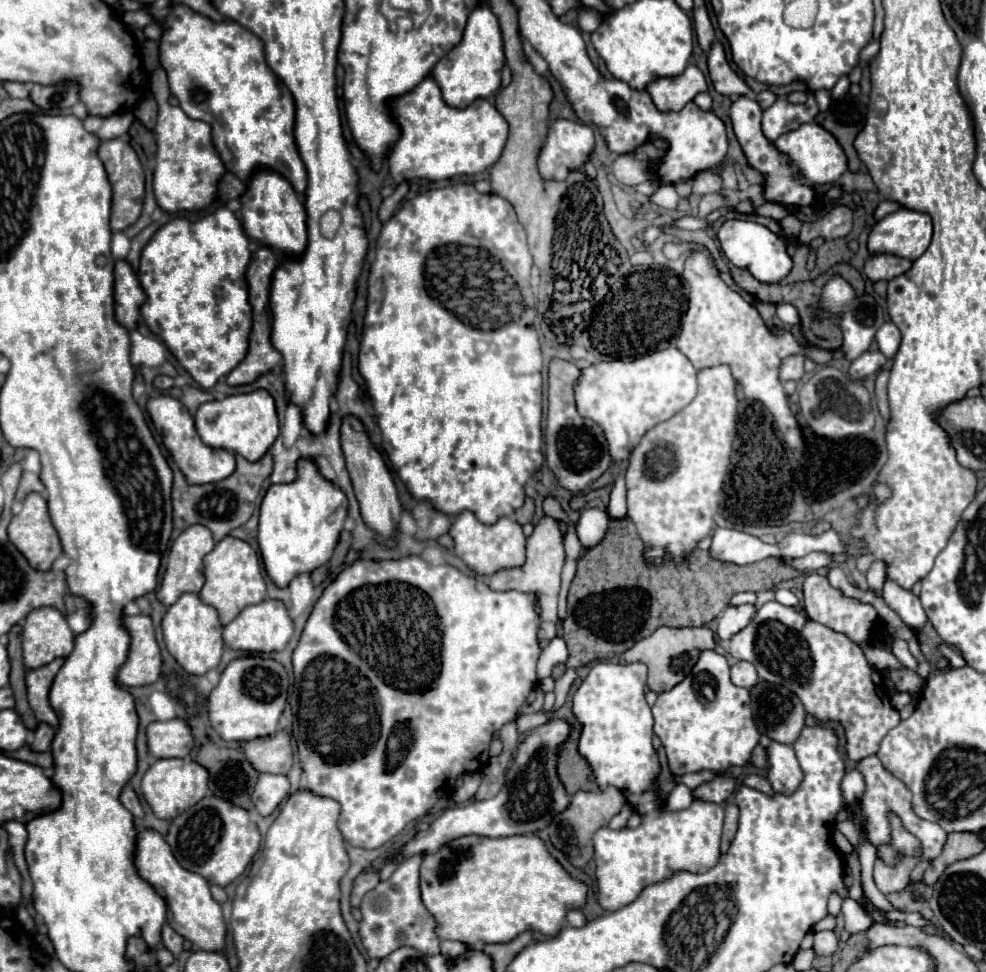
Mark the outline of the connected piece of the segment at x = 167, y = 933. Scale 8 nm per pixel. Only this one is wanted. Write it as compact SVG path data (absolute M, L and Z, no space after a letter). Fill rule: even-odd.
M164 924L164 928L162 928L162 944L174 954L174 956L178 956L180 952L182 952L182 936L178 934L178 932L174 932L172 928L170 928L170 924Z

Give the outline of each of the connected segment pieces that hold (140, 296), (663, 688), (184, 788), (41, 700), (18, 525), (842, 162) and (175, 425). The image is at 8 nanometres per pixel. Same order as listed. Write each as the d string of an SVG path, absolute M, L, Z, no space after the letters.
M118 260L114 268L114 302L116 302L116 322L122 324L126 330L136 328L140 306L146 302L146 294L132 272L130 264L126 260Z
M662 626L652 632L648 638L636 642L630 650L620 654L620 662L644 662L648 666L648 688L656 694L672 690L680 684L692 670L698 660L700 650L714 648L714 632L708 626L702 628L668 628Z
M190 758L156 760L142 778L142 794L146 802L150 804L152 812L164 820L172 820L180 816L184 810L192 808L206 796L206 790L208 790L208 772Z
M56 658L48 666L42 666L40 670L28 670L26 674L26 684L28 684L28 702L38 718L38 722L46 722L50 726L58 726L58 716L50 706L48 694L50 686L54 682L54 676L62 668L64 658Z
M28 494L22 510L8 526L12 544L28 558L36 570L50 570L54 560L62 554L56 528L50 522L46 500L40 494Z
M808 122L808 124L800 126L798 130L780 136L774 142L774 146L776 146L778 152L782 152L790 160L790 164L796 168L798 176L804 182L808 182L810 186L832 184L832 182L836 182L848 170L846 168L846 154L844 154L844 150L836 142L836 138L832 138L832 134L828 134L816 122Z
M160 394L160 396L148 400L146 410L148 410L156 430L162 436L162 444L166 446L172 460L182 470L182 474L186 476L188 482L192 482L192 484L218 482L220 478L228 478L228 474L232 474L232 470L236 468L234 454L228 450L214 450L210 446L204 446L200 442L200 436L196 434L194 418L188 414L188 410L182 406L182 402L178 402L176 398L172 398L168 394Z

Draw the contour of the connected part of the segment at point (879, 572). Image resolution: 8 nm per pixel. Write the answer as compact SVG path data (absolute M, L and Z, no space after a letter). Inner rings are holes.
M883 562L873 563L866 574L870 589L877 595L882 596L885 576L886 571Z

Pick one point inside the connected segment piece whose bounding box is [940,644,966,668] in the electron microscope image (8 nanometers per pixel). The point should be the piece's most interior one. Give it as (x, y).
(956, 660)

